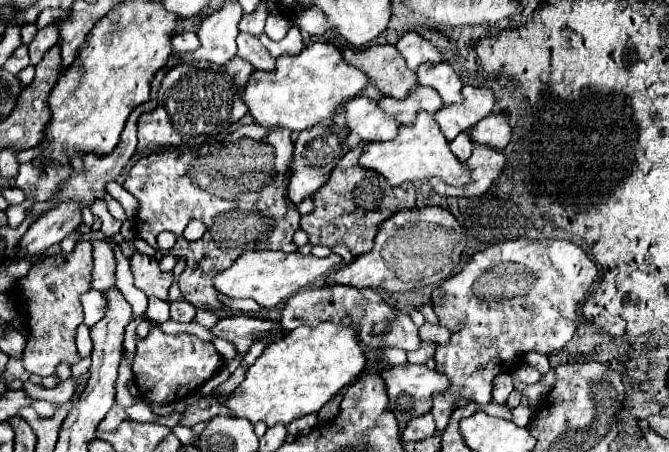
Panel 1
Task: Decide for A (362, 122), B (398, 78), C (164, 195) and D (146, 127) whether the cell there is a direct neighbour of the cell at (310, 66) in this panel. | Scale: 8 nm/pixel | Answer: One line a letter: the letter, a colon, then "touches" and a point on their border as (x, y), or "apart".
A: touches (348, 100)
B: touches (353, 65)
C: touches (274, 129)
D: touches (242, 90)

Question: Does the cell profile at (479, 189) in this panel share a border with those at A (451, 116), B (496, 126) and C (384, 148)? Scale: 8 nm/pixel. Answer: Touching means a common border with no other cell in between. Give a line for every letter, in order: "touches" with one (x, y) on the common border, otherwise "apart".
A: apart
B: touches (488, 146)
C: touches (449, 183)

